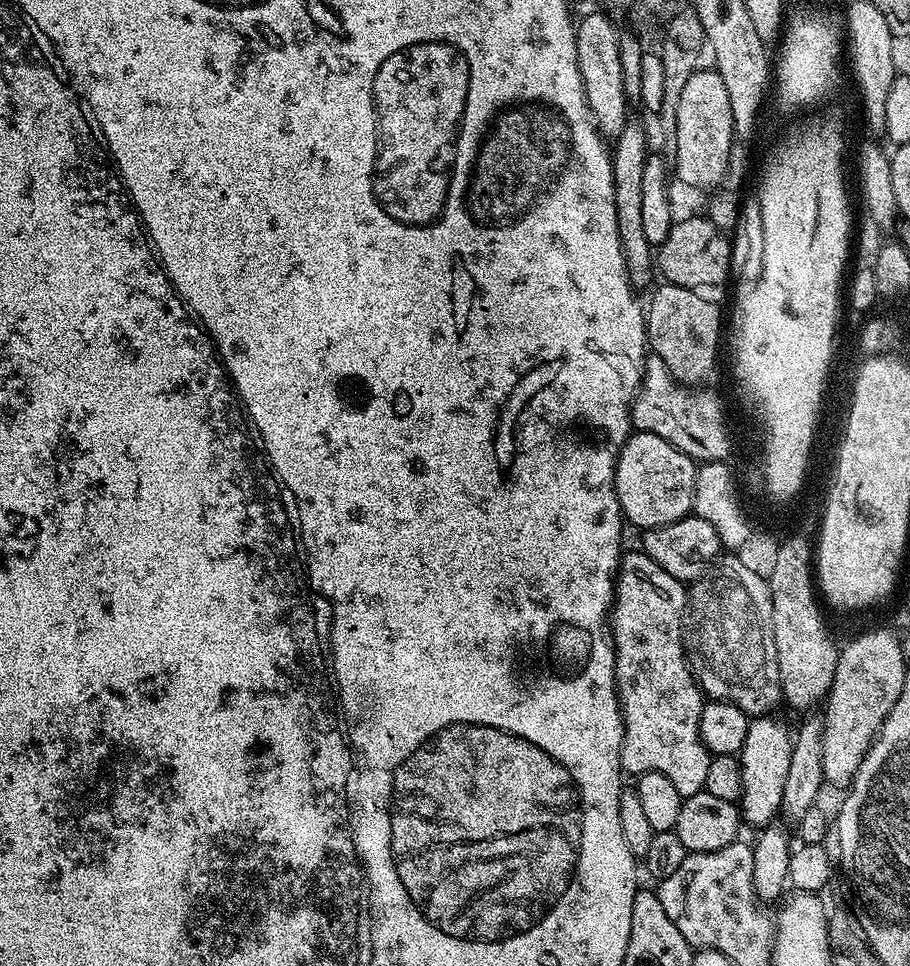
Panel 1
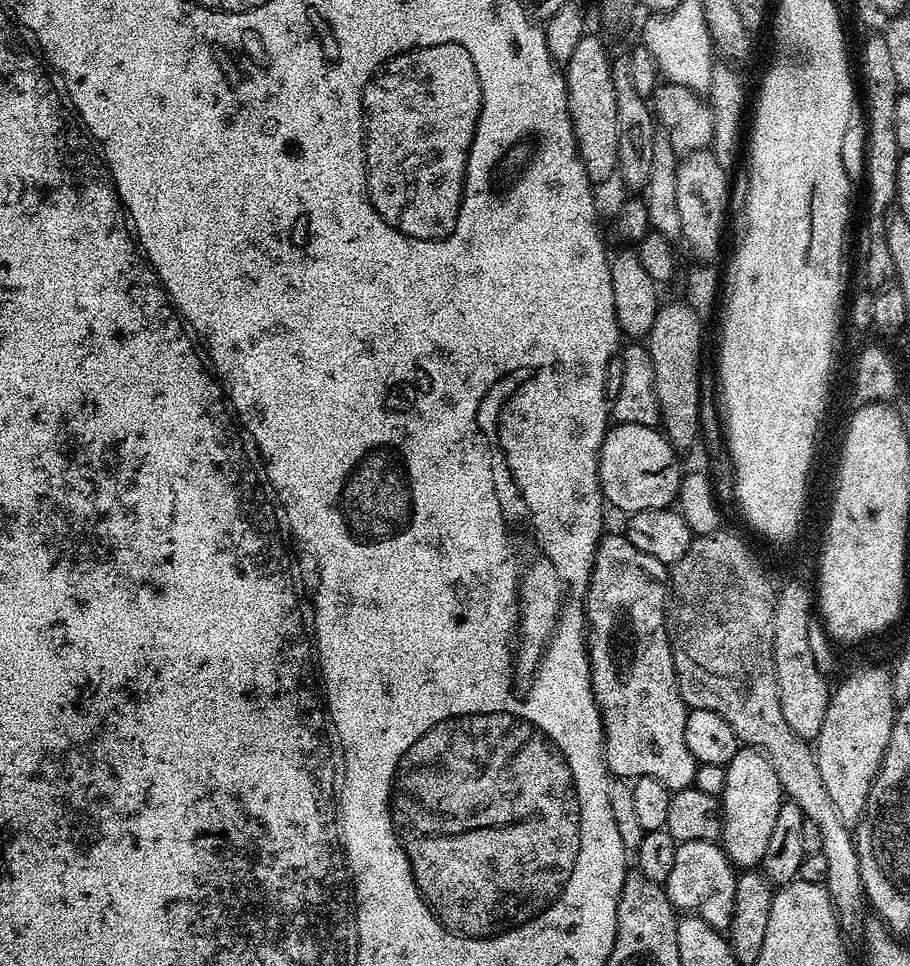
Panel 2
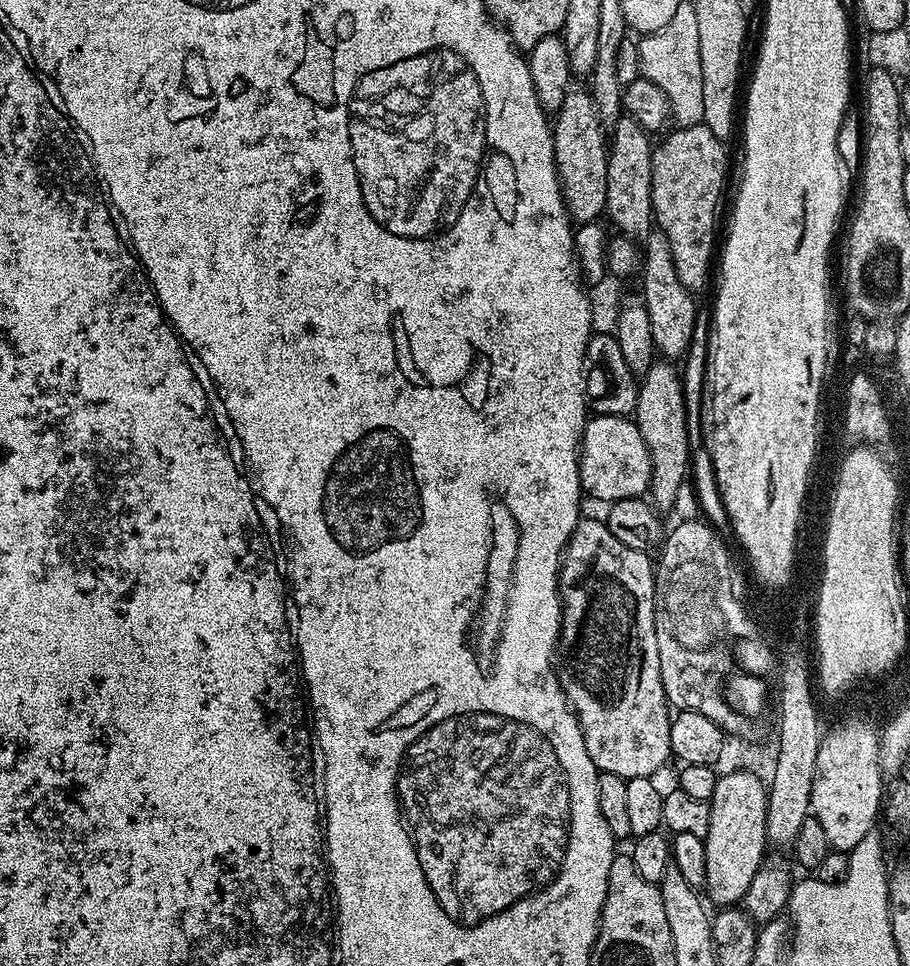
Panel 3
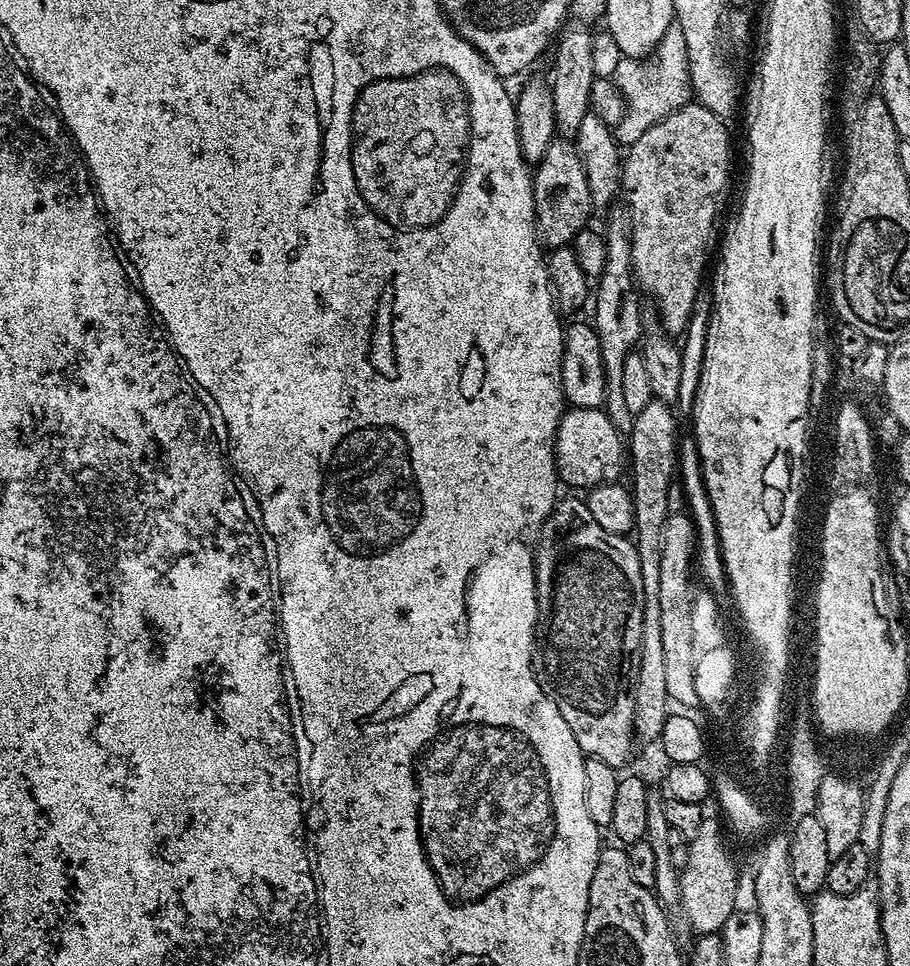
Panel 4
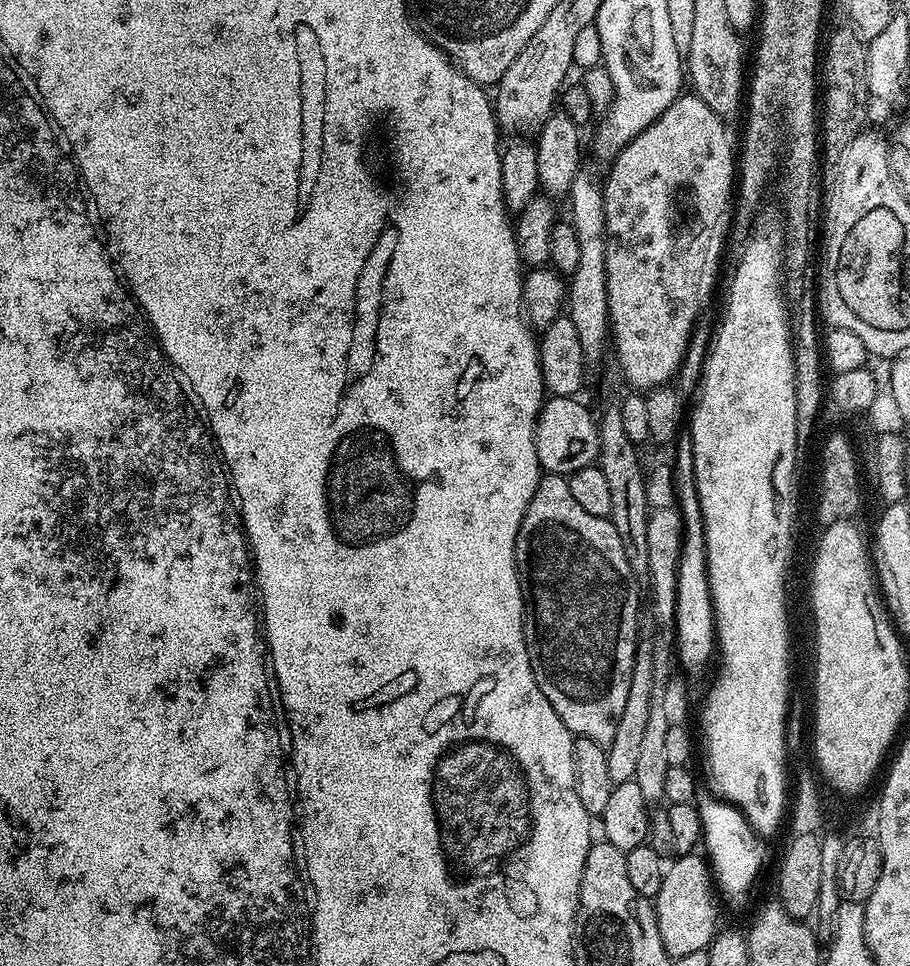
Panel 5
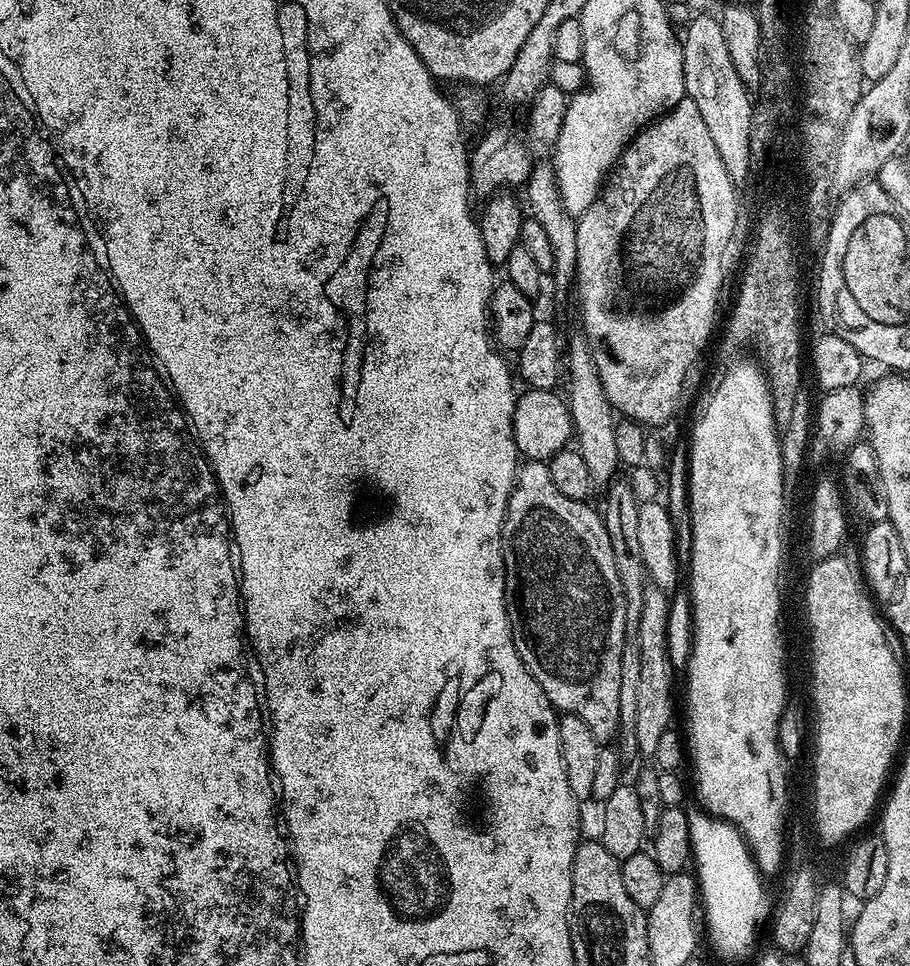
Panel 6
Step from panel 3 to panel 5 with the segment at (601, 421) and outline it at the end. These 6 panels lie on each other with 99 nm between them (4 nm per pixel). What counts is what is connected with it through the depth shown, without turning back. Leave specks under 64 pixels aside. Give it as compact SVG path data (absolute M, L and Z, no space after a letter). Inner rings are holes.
M549 395L536 420L536 453L545 473L569 477L573 472L597 463L600 455L600 431L597 417L576 396Z

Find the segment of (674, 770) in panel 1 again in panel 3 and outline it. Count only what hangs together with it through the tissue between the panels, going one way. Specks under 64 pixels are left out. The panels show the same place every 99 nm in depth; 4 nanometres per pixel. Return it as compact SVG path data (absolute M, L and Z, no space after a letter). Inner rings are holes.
M581 519L577 524L574 534L568 539L568 546L564 550L560 561L560 642L558 645L558 675L560 677L560 687L564 690L564 696L568 699L568 705L576 713L583 740L586 742L586 752L590 755L590 760L594 762L599 773L606 772L616 774L624 780L630 781L636 777L646 777L657 775L657 771L671 759L670 746L670 726L672 716L670 715L670 705L664 696L662 686L662 674L660 665L652 662L644 664L644 652L654 654L658 650L658 634L654 630L654 610L656 609L656 569L654 560L648 552L639 552L633 548L628 548L614 534L610 534L607 523L603 519L588 520Z

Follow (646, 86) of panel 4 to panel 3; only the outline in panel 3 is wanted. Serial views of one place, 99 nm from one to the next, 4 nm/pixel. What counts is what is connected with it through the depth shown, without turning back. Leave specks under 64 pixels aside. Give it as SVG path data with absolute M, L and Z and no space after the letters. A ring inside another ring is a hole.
M682 2L670 22L658 32L647 33L637 43L640 73L664 93L671 119L677 127L688 127L702 122L703 87L700 63L700 37L693 3Z

